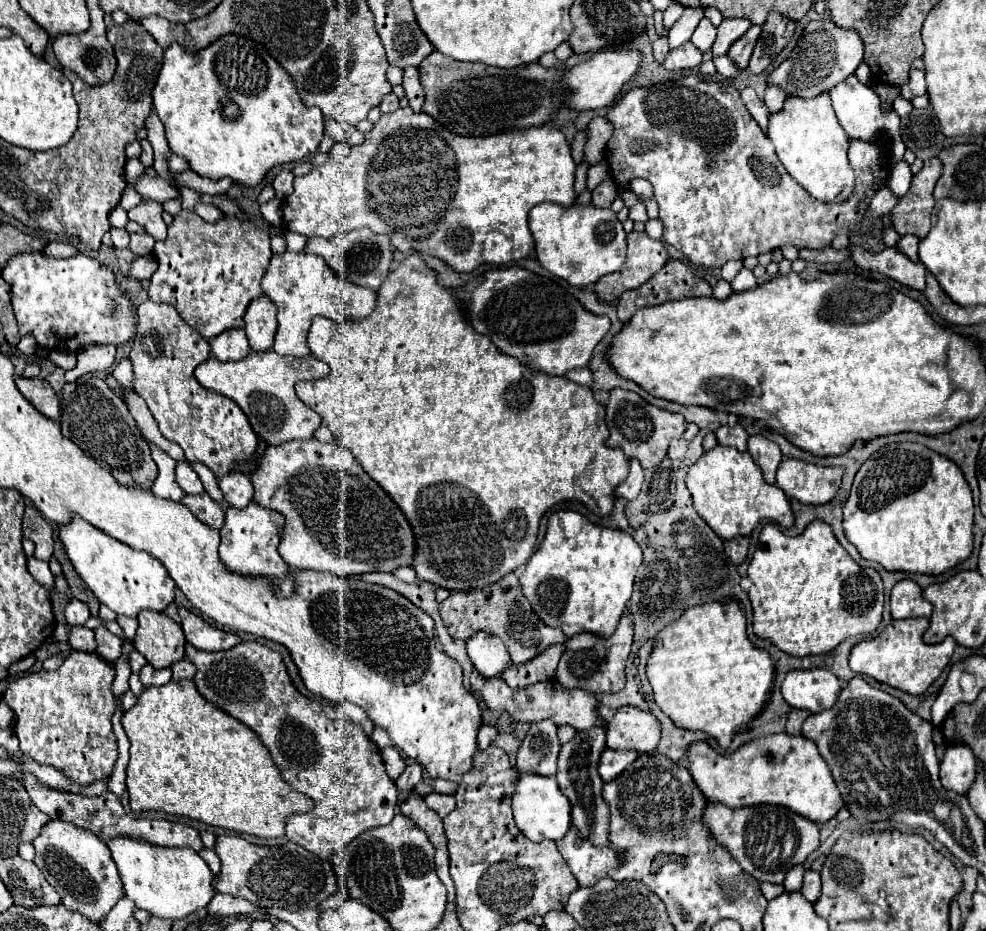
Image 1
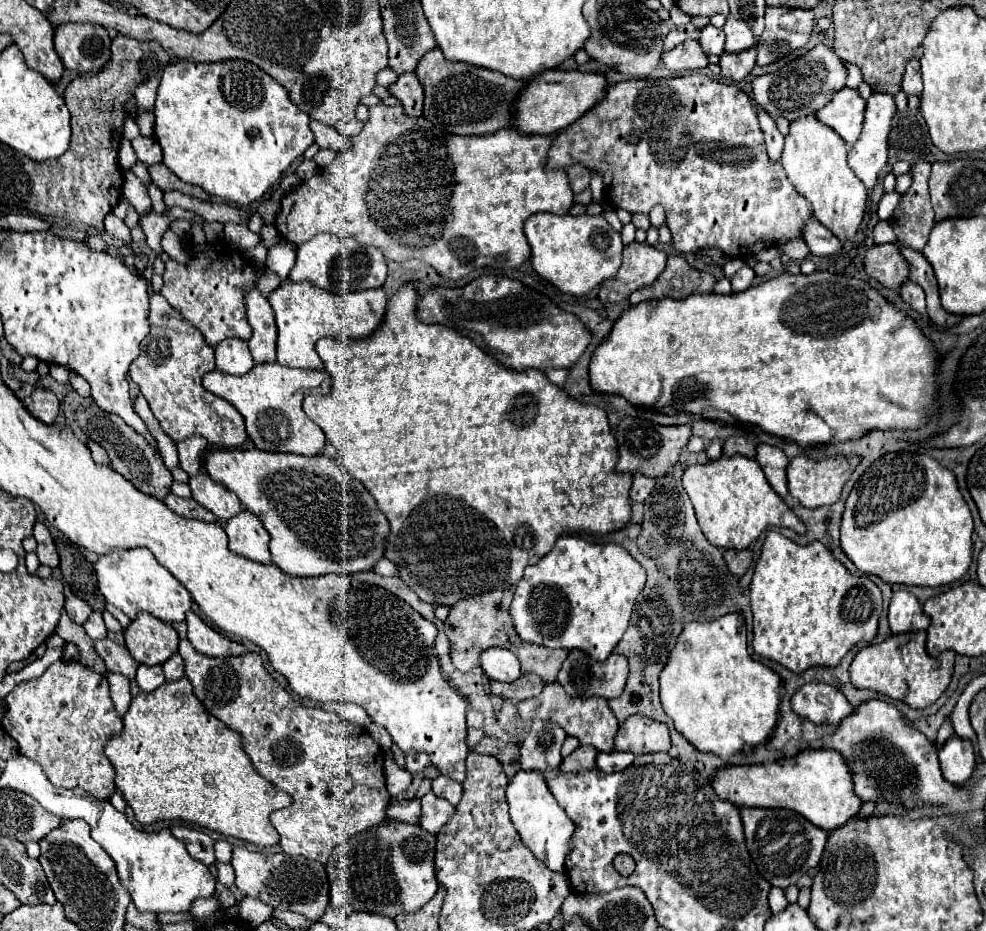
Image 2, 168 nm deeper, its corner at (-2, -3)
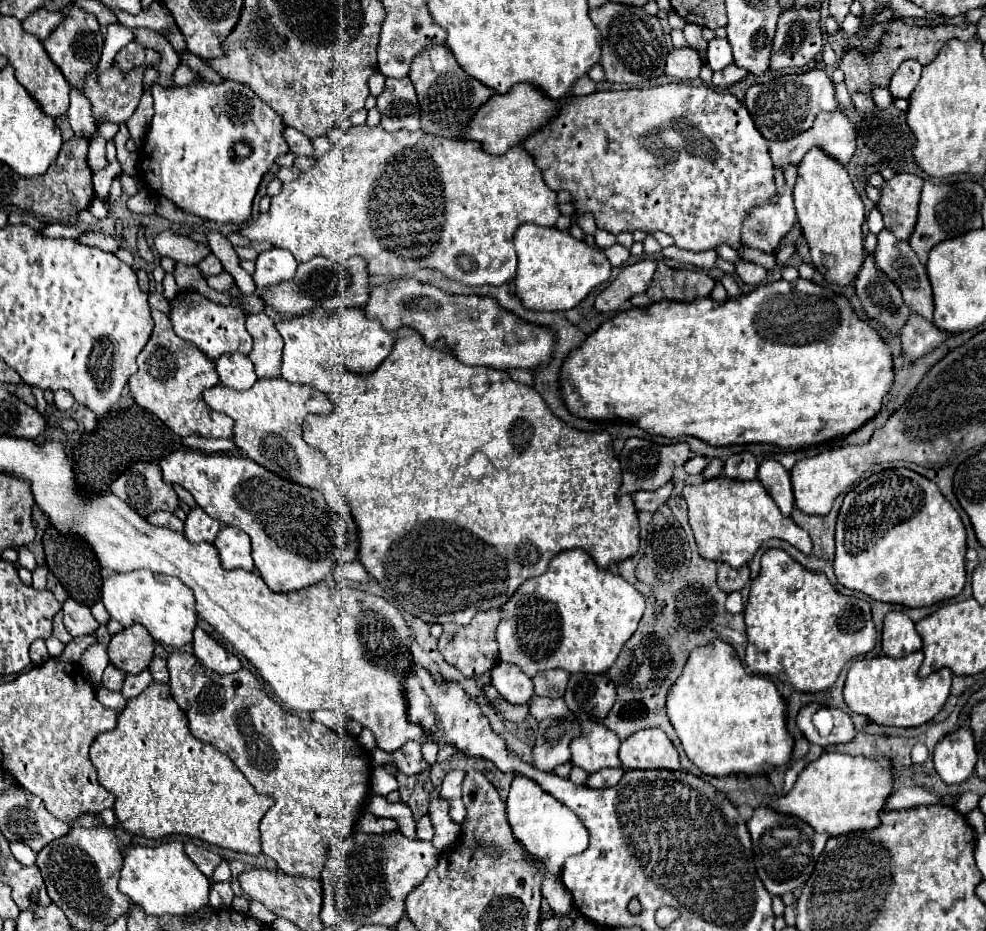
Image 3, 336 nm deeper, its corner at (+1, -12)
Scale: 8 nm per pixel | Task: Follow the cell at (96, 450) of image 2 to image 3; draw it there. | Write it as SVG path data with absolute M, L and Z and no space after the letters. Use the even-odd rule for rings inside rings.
M79 406L79 408L77 408L75 420L77 420L79 424L83 424L83 430L85 430L85 432L91 432L91 430L95 428L95 424L97 424L97 416L95 416L89 408L85 408L85 406Z

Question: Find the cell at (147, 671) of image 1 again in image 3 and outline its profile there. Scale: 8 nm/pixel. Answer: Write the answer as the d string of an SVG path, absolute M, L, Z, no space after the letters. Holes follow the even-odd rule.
M143 670L141 674L127 674L121 694L123 694L127 700L131 700L131 698L139 696L139 694L151 684L151 680L153 680L153 678L151 678L151 672L149 672L149 670Z

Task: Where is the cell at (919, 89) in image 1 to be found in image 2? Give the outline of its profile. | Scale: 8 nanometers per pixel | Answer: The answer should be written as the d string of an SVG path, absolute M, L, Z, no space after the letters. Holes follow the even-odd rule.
M910 59L902 77L902 91L906 95L918 95L922 91L922 75L920 75L920 61Z

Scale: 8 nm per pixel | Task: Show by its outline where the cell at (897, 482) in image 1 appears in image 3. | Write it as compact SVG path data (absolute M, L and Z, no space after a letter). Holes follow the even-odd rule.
M881 470L849 490L837 516L835 542L837 550L833 568L839 584L849 590L859 590L873 600L919 608L931 606L945 598L953 598L965 586L965 526L937 484L913 470Z

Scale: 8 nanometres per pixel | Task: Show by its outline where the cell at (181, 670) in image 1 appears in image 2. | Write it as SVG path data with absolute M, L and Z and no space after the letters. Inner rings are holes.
M174 653L170 659L166 659L162 663L162 671L164 671L164 677L168 681L176 681L176 679L182 679L184 677L184 663L182 663L182 657L178 653Z

